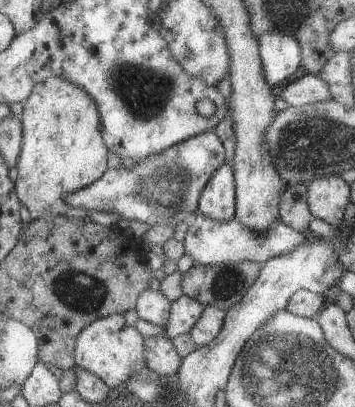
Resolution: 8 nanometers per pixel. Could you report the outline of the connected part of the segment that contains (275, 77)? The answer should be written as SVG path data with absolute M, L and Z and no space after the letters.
M275 28L256 38L265 81L273 87L291 79L300 65L300 45L295 36Z

